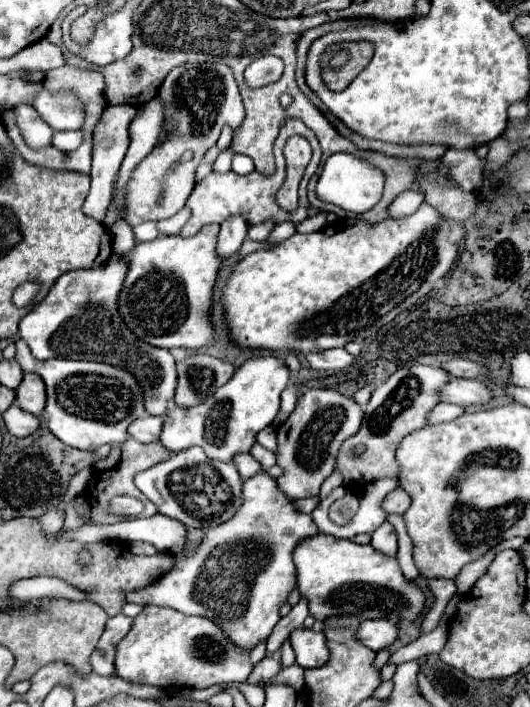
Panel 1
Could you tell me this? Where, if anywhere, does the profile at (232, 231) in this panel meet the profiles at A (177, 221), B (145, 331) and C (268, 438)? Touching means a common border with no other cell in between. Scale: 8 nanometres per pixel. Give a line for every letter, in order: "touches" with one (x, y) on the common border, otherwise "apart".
A: apart
B: touches (216, 244)
C: apart

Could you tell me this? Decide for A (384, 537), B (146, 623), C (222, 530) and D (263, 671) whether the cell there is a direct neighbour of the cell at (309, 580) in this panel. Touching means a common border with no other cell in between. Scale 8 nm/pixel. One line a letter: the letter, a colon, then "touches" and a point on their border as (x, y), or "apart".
A: touches (381, 551)
B: apart
C: touches (294, 552)
D: apart

